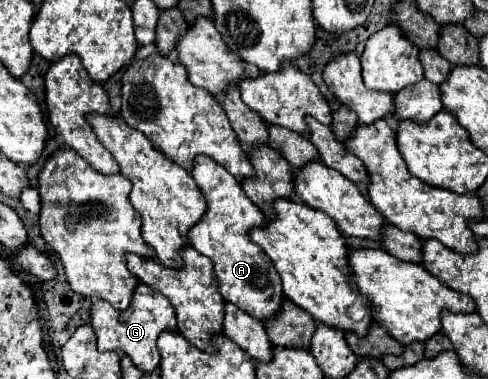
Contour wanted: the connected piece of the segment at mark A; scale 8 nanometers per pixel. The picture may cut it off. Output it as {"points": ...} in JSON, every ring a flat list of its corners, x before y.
{"points":[[200,155,194,161,190,175,198,183,206,199,206,213,188,231,188,245,214,263,214,279,224,301,234,303,254,319,270,319,278,311,284,297,280,275,276,273,268,255,248,239,248,231,264,223,262,211,254,203,250,203,240,187,240,181,234,179,234,175,230,175,224,167,218,167,218,163,214,163,210,157]]}

